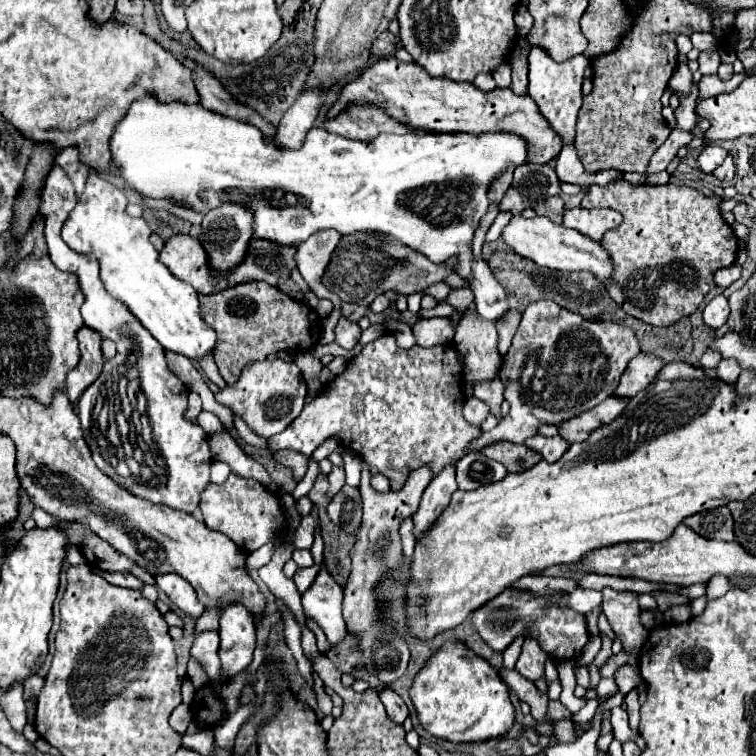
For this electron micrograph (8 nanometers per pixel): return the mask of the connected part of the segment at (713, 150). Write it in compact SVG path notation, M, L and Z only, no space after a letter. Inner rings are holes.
M706 146L702 150L700 158L698 158L698 166L704 172L714 172L724 162L726 156L728 156L728 152L724 148L720 148L720 146Z

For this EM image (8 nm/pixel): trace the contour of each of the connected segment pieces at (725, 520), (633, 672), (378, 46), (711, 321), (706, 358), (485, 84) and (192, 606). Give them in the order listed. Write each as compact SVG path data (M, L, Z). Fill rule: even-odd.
M726 506L688 516L684 520L684 524L690 526L702 538L726 540L726 542L734 540L734 522L732 522L732 514Z
M622 666L622 668L618 668L614 680L618 682L622 694L628 694L632 688L636 688L636 686L642 684L642 678L640 678L636 666Z
M384 30L384 34L380 34L380 38L376 38L376 42L372 42L370 46L370 54L372 56L378 56L378 58L386 58L386 56L392 56L398 48L398 38Z
M716 296L712 298L706 308L704 308L704 324L712 330L720 328L726 324L730 314L730 306L728 306L728 298L726 296Z
M706 350L706 354L702 356L700 360L700 366L704 366L704 370L710 370L710 368L716 368L720 362L720 352L716 350Z
M478 74L478 78L476 78L472 84L474 84L478 90L482 90L482 92L490 92L490 90L496 88L496 82L494 82L492 74Z
M166 574L166 576L156 576L156 586L168 594L168 598L188 616L200 616L204 612L202 602L198 600L196 592L192 586L180 578L178 574Z

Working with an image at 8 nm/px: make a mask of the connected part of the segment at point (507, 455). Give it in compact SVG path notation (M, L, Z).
M512 442L488 444L480 452L484 456L504 464L504 468L508 472L524 472L542 460L542 456L536 454L534 450L528 450L524 444L512 444Z

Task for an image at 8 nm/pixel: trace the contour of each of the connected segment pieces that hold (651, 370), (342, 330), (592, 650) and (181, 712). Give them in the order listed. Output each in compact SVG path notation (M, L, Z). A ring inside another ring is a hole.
M638 354L636 358L632 358L628 368L624 370L614 396L618 398L636 396L640 390L652 384L652 380L656 378L662 366L664 362L660 362L660 358L656 358L654 354Z
M340 318L336 326L336 344L340 344L346 350L352 350L360 340L360 326L356 322L350 322L348 318Z
M592 636L576 659L577 663L581 665L591 664L600 651L601 645L602 640L600 636Z
M180 704L180 706L170 714L170 726L172 726L178 734L184 734L184 732L186 732L190 720L192 720L190 708L184 706L184 704Z

